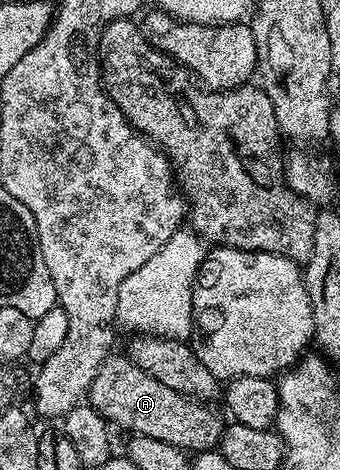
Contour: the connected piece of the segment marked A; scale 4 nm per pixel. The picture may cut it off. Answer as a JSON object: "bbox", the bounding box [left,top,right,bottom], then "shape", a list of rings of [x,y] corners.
{"bbox":[87,355,226,454],"shape":[[[110,355],[109,359],[103,362],[103,366],[95,374],[95,382],[91,382],[87,393],[87,402],[104,420],[110,425],[126,428],[129,434],[155,438],[159,442],[167,442],[167,446],[175,446],[186,454],[196,454],[199,452],[212,452],[220,445],[221,435],[226,426],[226,421],[221,420],[222,413],[216,412],[213,406],[208,403],[192,400],[183,394],[175,394],[175,390],[170,390],[163,386],[163,382],[158,382],[156,378],[151,378],[135,362],[131,362],[128,355]]]}

